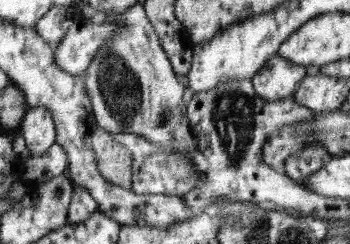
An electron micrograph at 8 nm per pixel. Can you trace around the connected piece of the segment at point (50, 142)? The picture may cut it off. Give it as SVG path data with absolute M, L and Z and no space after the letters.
M30 108L22 120L21 135L26 140L26 147L31 155L44 156L55 145L58 134L55 122L46 108Z

